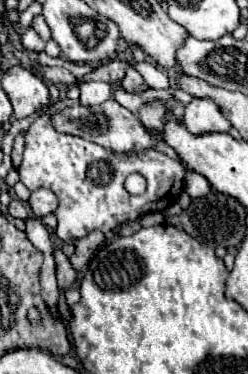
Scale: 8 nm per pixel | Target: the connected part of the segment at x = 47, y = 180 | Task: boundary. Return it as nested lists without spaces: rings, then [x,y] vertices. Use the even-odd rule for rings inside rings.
[[[41,114],[25,132],[25,154],[19,166],[19,182],[23,182],[29,190],[49,188],[57,194],[59,208],[55,212],[55,234],[63,242],[79,240],[95,228],[107,234],[123,222],[137,220],[149,212],[165,210],[167,200],[175,200],[181,194],[185,176],[187,168],[179,160],[173,160],[155,148],[115,152],[79,136],[53,130],[45,114]],[[133,172],[147,180],[147,190],[141,196],[131,196],[123,188],[125,178]]]

